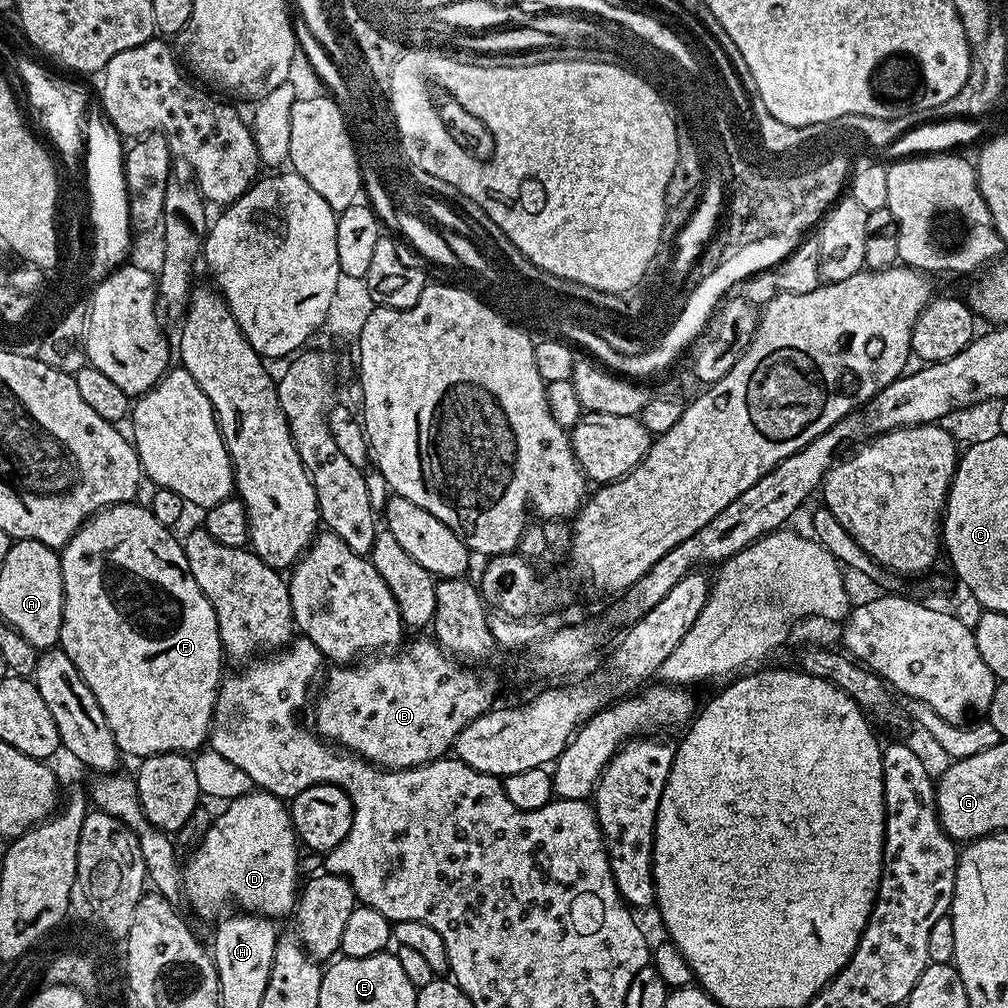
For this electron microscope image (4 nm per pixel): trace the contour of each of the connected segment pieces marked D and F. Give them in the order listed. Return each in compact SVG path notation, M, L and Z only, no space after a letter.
M250 790L245 796L227 801L221 816L217 815L212 822L212 828L200 844L191 849L192 857L182 868L184 878L183 899L204 920L215 921L225 911L224 903L232 899L241 904L243 911L257 916L277 918L293 911L298 903L298 883L296 875L300 872L300 864L296 861L298 837L292 829L290 808L281 797L263 790Z
M138 503L115 504L94 513L82 527L70 538L70 542L60 552L62 566L62 582L64 583L64 609L62 610L62 630L58 647L78 666L78 674L82 674L86 686L94 698L98 698L98 706L102 706L102 714L106 714L106 723L114 734L114 742L120 747L125 757L143 758L162 754L163 752L195 753L205 747L212 730L212 711L216 705L216 694L220 690L222 671L220 672L220 631L218 618L198 582L194 582L194 574L190 574L190 566L186 562L183 543L172 537L173 533L165 528L158 518L154 518L151 508L144 508Z

